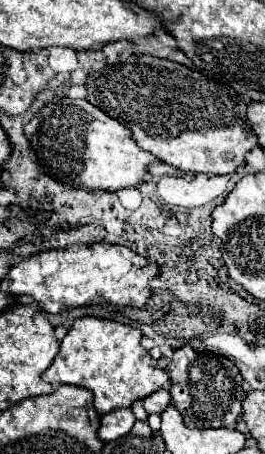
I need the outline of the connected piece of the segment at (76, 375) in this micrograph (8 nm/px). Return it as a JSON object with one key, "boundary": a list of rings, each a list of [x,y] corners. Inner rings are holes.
{"boundary":[[[93,316],[77,318],[61,340],[61,350],[43,374],[43,380],[53,386],[73,384],[91,390],[95,396],[95,410],[101,416],[115,408],[129,408],[137,398],[161,390],[170,380],[165,370],[155,366],[155,360],[139,342],[139,328]]]}

